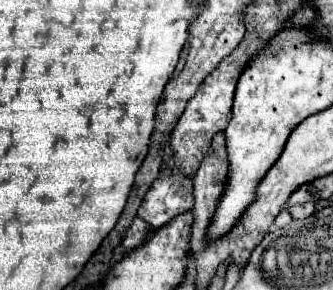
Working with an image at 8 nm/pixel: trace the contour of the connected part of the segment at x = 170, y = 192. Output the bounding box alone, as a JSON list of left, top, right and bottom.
[137,173,193,229]

